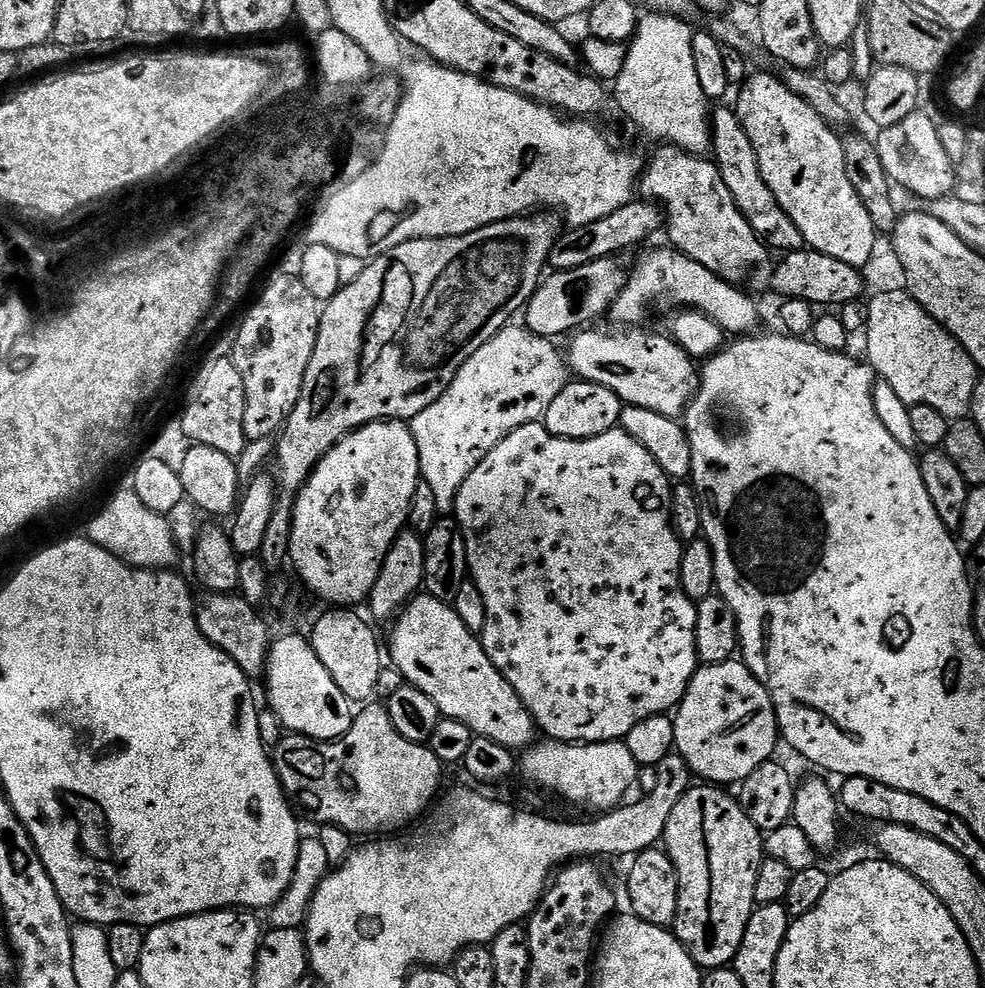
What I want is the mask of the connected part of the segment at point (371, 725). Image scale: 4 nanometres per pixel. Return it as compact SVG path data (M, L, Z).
M380 702L365 703L353 715L348 733L340 739L311 740L308 736L284 734L271 757L285 796L301 813L304 811L306 815L313 816L317 825L333 824L353 834L361 832L364 838L373 834L396 834L407 829L413 821L425 815L426 809L441 791L440 759L432 753L428 744L415 744L402 738L394 722L390 722L387 707Z

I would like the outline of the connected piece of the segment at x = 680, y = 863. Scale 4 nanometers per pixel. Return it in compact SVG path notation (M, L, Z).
M699 786L689 788L687 794L678 802L678 806L674 806L674 810L670 813L670 820L666 822L662 847L674 862L674 870L678 874L678 910L674 921L674 935L679 940L680 945L692 955L692 961L700 965L701 969L711 970L729 967L736 959L738 950L742 946L742 934L746 934L746 922L750 922L752 909L757 907L754 898L754 882L758 882L758 870L760 869L760 863L766 859L766 853L764 850L764 836L760 828L754 826L754 822L750 822L750 818L742 810L739 799L735 795L727 796L724 793L727 791L720 786L700 787L704 788L699 788Z

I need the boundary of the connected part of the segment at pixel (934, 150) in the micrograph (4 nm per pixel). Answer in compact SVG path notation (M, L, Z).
M924 110L910 113L894 126L879 129L878 135L874 140L878 158L882 158L882 166L893 185L901 184L924 202L947 196L955 189L957 169L950 154L946 154L946 146L942 146L937 121L932 121Z

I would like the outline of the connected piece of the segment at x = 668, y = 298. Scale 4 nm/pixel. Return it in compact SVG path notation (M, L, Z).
M663 247L646 253L627 273L624 289L620 291L610 309L610 316L617 320L617 325L643 325L644 319L651 314L652 307L659 300L665 300L668 304L678 304L676 306L704 312L728 334L748 334L755 329L752 327L755 326L760 312L746 293L736 289L739 287L735 283L714 275L706 270L706 266L686 258L671 247Z

